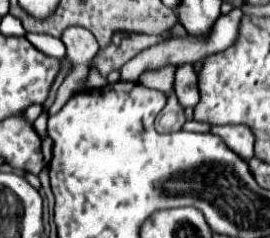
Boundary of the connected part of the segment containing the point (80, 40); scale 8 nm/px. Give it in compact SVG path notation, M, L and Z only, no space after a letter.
M71 27L63 33L61 41L67 47L67 59L71 61L71 69L65 75L59 91L57 91L57 99L49 109L49 115L55 115L63 103L67 101L67 97L71 97L71 93L81 91L83 89L83 77L87 77L89 65L93 61L93 57L99 51L99 45L95 41L95 37L83 29L83 27Z

